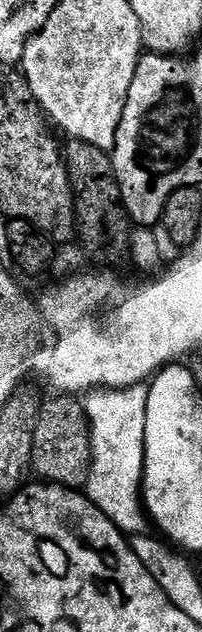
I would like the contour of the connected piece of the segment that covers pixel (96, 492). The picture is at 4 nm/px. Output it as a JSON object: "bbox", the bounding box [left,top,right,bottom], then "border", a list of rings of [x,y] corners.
{"bbox":[83,385,149,534],"border":[[[137,385],[126,389],[96,389],[83,400],[91,425],[90,447],[96,458],[85,481],[85,494],[127,534],[149,525],[141,489],[145,476],[148,394],[146,385]]]}

